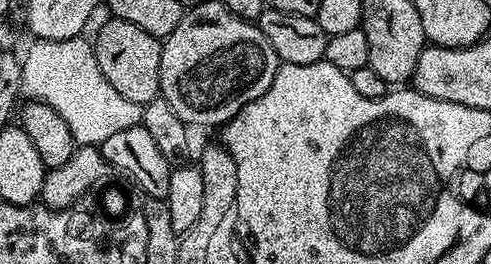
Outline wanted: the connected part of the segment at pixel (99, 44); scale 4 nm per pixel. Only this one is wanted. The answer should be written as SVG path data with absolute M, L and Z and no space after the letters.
M116 18L106 19L106 24L97 32L97 40L93 44L93 53L97 55L99 70L103 70L103 78L127 98L127 102L135 102L142 106L158 99L161 90L161 45L158 37L147 34L147 30L139 30L139 26L131 26L131 22L123 22Z

